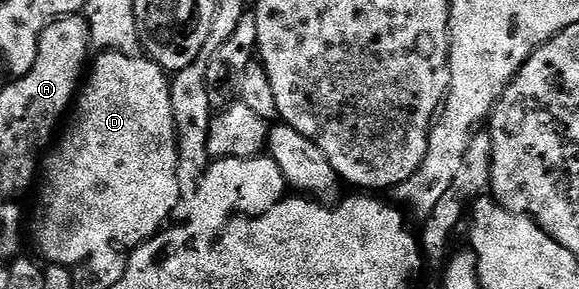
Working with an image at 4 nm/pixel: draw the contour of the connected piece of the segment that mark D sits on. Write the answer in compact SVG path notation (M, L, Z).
M104 50L96 54L89 67L89 74L78 92L77 98L73 103L73 110L54 144L55 152L51 155L51 160L44 162L41 167L41 183L43 179L43 188L39 191L39 204L35 207L35 224L30 224L29 235L35 238L35 243L39 246L39 251L44 255L48 264L59 264L63 267L74 268L76 264L83 263L89 256L100 252L103 248L112 245L118 245L123 249L134 249L140 243L147 239L152 239L164 230L167 218L175 211L175 206L181 203L178 191L177 169L178 169L178 145L175 140L175 129L173 119L173 108L170 100L170 82L168 72L164 71L158 63L155 63L150 57L142 57L132 53L127 54L124 51Z

